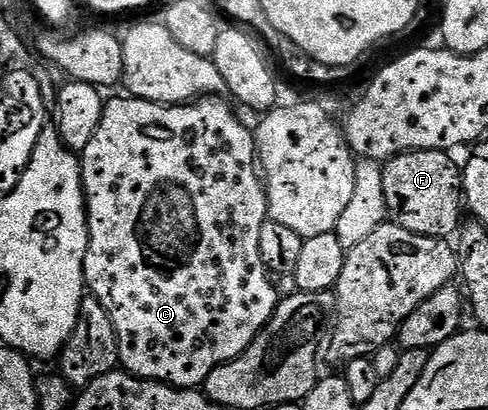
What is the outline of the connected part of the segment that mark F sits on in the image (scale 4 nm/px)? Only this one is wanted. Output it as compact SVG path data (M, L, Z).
M412 151L392 157L382 165L384 199L389 220L425 237L450 239L459 232L464 218L464 194L460 165L453 161L449 152Z

